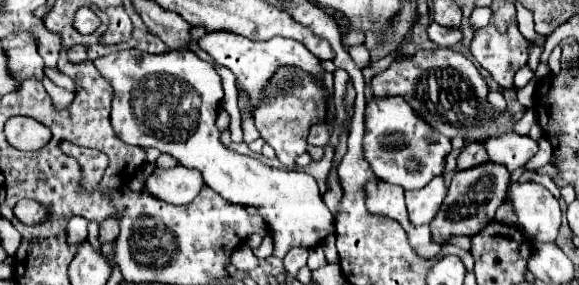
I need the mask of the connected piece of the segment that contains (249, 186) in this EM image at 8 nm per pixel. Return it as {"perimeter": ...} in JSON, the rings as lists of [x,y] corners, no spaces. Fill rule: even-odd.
{"perimeter":[[[122,50],[94,60],[100,74],[112,84],[112,128],[126,144],[142,148],[158,148],[164,154],[174,156],[182,166],[196,168],[202,172],[204,182],[218,192],[224,200],[240,206],[256,206],[260,216],[266,220],[270,238],[274,240],[274,256],[284,258],[286,252],[294,246],[312,248],[318,246],[326,236],[334,234],[334,216],[324,204],[316,180],[298,170],[278,170],[262,164],[252,156],[242,156],[220,142],[220,130],[216,128],[218,104],[222,102],[222,80],[212,64],[200,60],[194,52],[172,50],[162,56],[144,56],[138,58],[136,50]]]}

